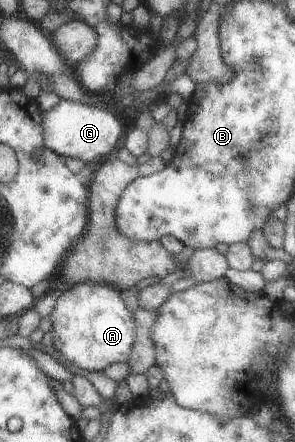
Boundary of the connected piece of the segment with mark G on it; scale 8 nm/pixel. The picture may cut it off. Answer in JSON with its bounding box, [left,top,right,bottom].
[43,99,122,164]

